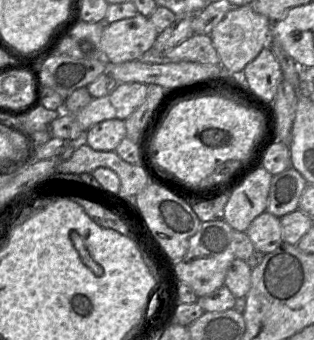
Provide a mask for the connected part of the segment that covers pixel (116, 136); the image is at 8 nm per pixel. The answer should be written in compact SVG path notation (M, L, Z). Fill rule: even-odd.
M110 119L92 126L82 141L96 151L116 151L125 137L125 120Z

